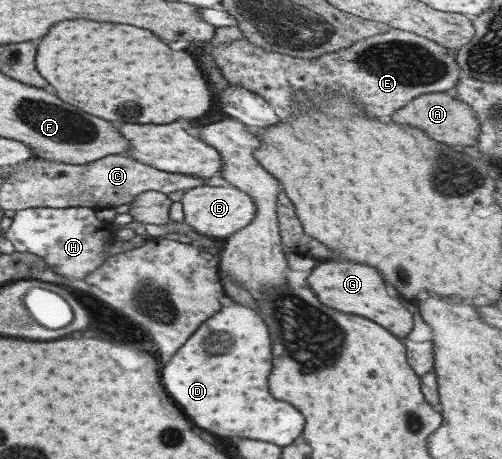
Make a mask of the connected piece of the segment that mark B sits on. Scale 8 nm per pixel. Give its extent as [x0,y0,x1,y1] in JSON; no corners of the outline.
[181,185,257,238]

